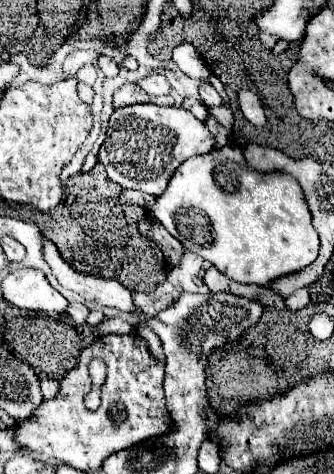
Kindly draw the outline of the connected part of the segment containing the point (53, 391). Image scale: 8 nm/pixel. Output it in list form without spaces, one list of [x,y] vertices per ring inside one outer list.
[[[42,378],[40,381],[40,386],[45,399],[50,399],[57,396],[60,390],[58,380]]]

